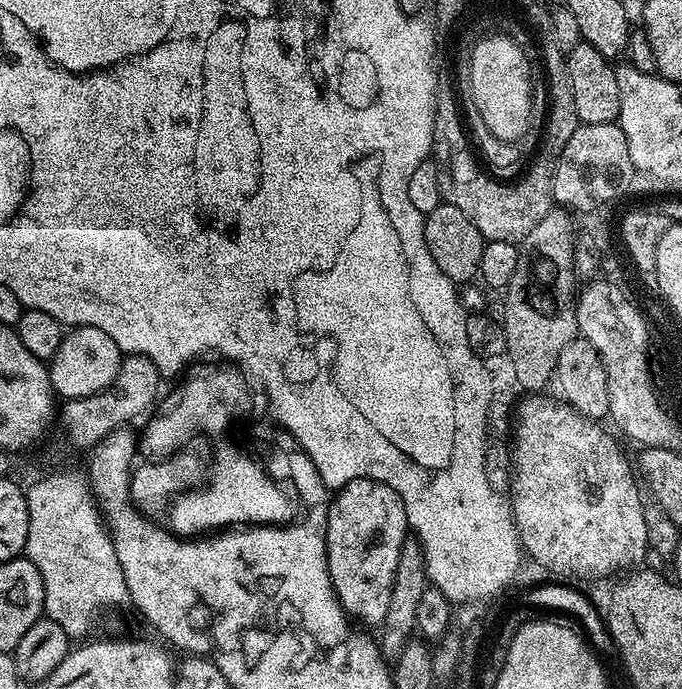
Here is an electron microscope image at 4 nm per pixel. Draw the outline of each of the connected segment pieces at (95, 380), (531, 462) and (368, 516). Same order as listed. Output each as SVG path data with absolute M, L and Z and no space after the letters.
M94 326L73 327L65 335L64 341L58 346L58 350L47 365L52 391L64 400L77 400L101 392L103 388L114 382L120 369L121 359L121 350L114 342L114 338L110 338L110 334Z
M528 400L522 409L519 500L515 517L522 522L522 538L534 553L534 565L544 567L556 575L553 577L568 582L600 580L615 572L627 573L635 569L639 565L636 563L648 552L648 516L644 513L641 485L633 461L631 464L624 457L621 441L611 431L608 433L604 426L558 400Z
M358 478L335 493L328 505L328 569L332 589L353 621L380 626L386 618L400 548L409 536L406 510L390 486Z

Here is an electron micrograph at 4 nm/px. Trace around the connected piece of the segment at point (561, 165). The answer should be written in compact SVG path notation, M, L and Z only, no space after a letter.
M619 123L581 124L558 158L553 198L561 209L578 212L576 214L603 209L631 189L632 174L629 147Z

